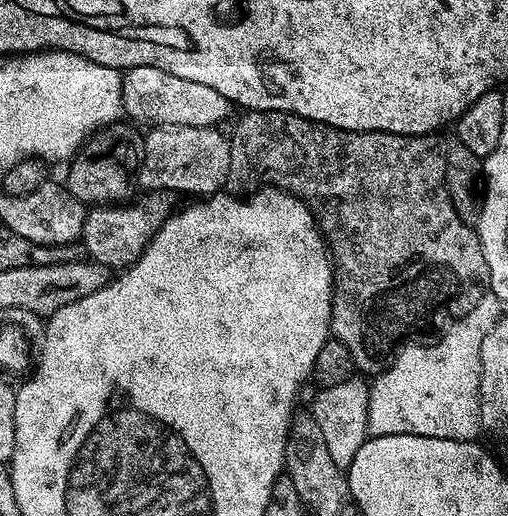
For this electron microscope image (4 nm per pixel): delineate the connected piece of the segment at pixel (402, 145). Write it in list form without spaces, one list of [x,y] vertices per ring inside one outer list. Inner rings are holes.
[[[244,111],[241,119],[235,120],[236,128],[233,129],[228,144],[230,145],[230,173],[226,184],[227,190],[232,193],[251,193],[257,190],[258,185],[267,185],[269,187],[278,187],[281,191],[288,191],[290,194],[301,199],[305,206],[308,207],[310,213],[316,219],[316,226],[320,229],[320,234],[324,236],[324,242],[328,244],[328,253],[332,260],[332,322],[330,324],[331,334],[342,345],[346,345],[346,349],[350,349],[350,357],[352,358],[353,368],[361,376],[375,377],[380,375],[387,367],[391,367],[393,358],[398,349],[403,349],[409,345],[427,345],[437,338],[441,333],[447,331],[448,326],[456,323],[462,317],[466,317],[466,313],[470,313],[474,309],[474,305],[478,305],[478,301],[482,301],[482,297],[488,291],[488,270],[486,269],[486,257],[482,257],[482,245],[480,244],[480,236],[476,234],[476,228],[471,223],[464,223],[458,217],[458,213],[454,209],[454,205],[448,199],[448,178],[446,177],[446,169],[448,166],[444,163],[444,152],[441,144],[435,143],[435,138],[427,135],[399,135],[398,133],[382,133],[381,131],[343,131],[337,127],[327,127],[321,123],[315,123],[309,119],[304,119],[300,115],[295,115],[289,111]]]

